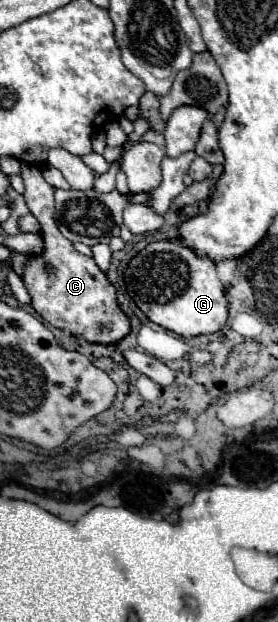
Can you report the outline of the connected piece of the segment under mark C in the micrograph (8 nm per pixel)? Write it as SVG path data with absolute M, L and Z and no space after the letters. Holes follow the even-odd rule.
M20 162L22 180L26 186L24 198L30 212L42 226L40 236L44 238L44 252L38 260L32 260L24 270L24 286L32 298L32 308L42 316L44 322L54 328L68 330L74 336L82 336L88 342L116 344L130 332L128 318L118 308L116 290L108 282L106 274L94 264L90 256L82 256L72 248L72 242L66 240L54 224L54 188L42 178L42 172L36 166ZM44 262L54 266L54 276L48 276Z

